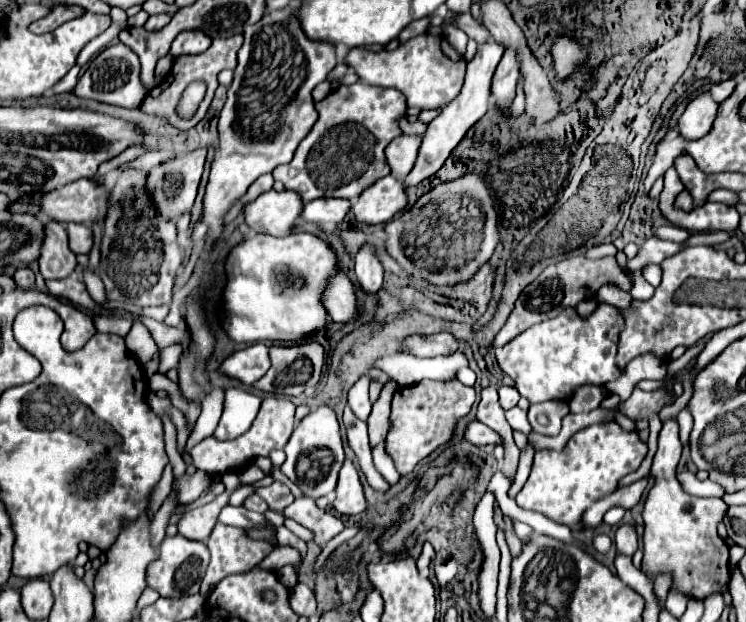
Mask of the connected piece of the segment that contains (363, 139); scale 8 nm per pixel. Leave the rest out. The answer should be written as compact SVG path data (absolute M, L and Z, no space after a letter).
M355 83L355 85L341 85L339 89L331 91L323 101L315 103L315 109L319 111L319 119L309 131L309 135L299 143L295 157L287 165L279 165L273 171L273 177L285 185L285 189L297 191L305 203L317 199L317 197L343 197L343 199L359 199L359 195L371 187L381 177L389 175L389 165L385 159L383 149L401 135L401 129L397 125L397 119L405 115L405 99L395 89L385 87L371 87L367 83Z

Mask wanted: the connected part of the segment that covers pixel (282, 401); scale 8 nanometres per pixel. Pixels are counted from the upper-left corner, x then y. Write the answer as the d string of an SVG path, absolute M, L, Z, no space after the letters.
M271 395L263 399L259 415L247 433L239 435L237 439L229 439L229 441L219 441L217 437L205 437L199 445L191 449L193 463L197 471L207 473L209 477L229 475L233 471L239 471L241 467L247 467L257 457L269 457L271 451L283 449L293 433L293 425L295 425L295 405L287 397Z

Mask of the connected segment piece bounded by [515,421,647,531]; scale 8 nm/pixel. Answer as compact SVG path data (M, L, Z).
M615 421L587 425L567 441L561 453L551 453L551 449L535 452L531 475L515 501L523 509L539 511L577 531L581 529L579 519L583 511L593 501L611 495L617 489L617 481L627 473L637 471L645 457L647 443L639 439L637 431L625 431Z

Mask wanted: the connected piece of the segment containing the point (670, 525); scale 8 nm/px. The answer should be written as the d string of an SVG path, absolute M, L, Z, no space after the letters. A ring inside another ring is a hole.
M669 419L663 423L659 431L659 447L653 457L651 475L655 485L651 487L643 521L643 545L645 555L641 563L641 571L655 579L661 573L671 575L671 589L687 595L691 599L705 601L711 595L723 595L729 591L729 545L717 535L717 523L725 515L725 501L717 497L693 497L689 495L681 483L677 481L675 467L681 457L681 443L679 443L679 423L677 419Z

